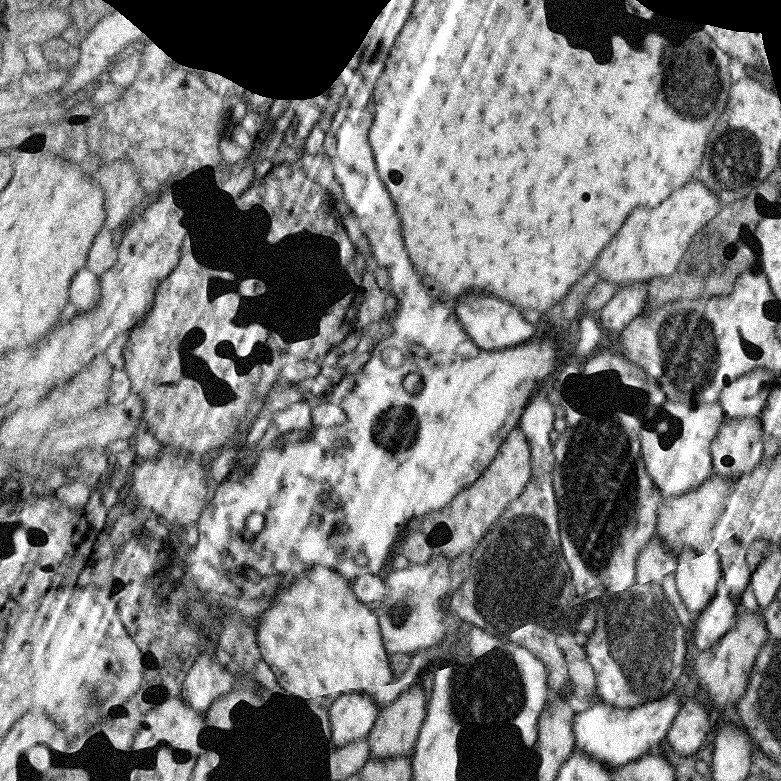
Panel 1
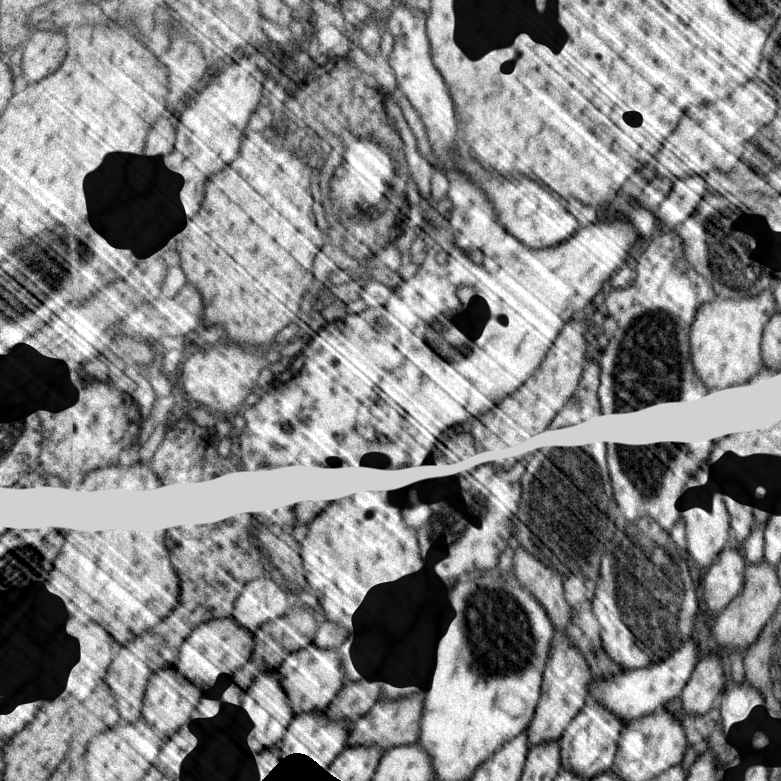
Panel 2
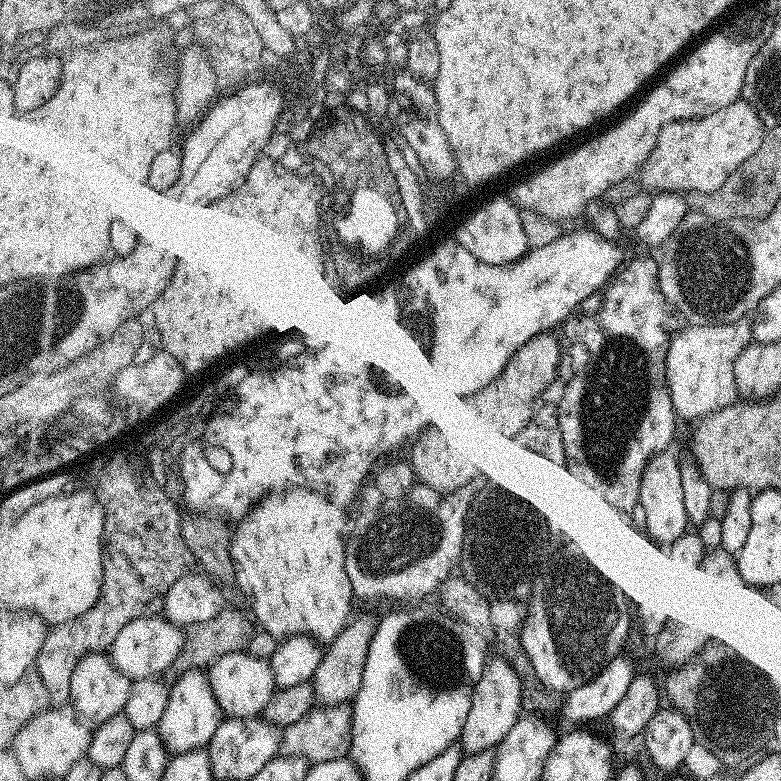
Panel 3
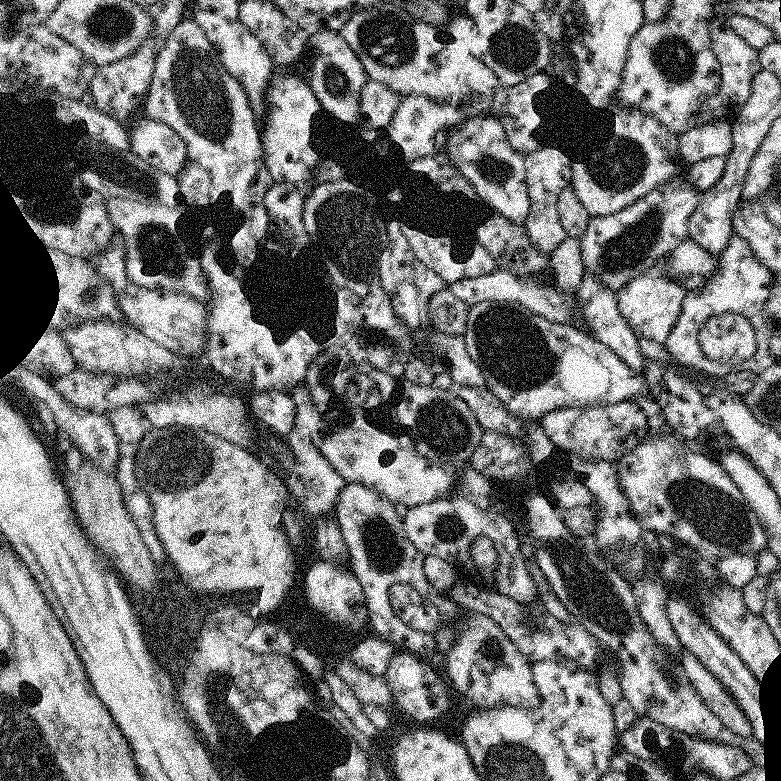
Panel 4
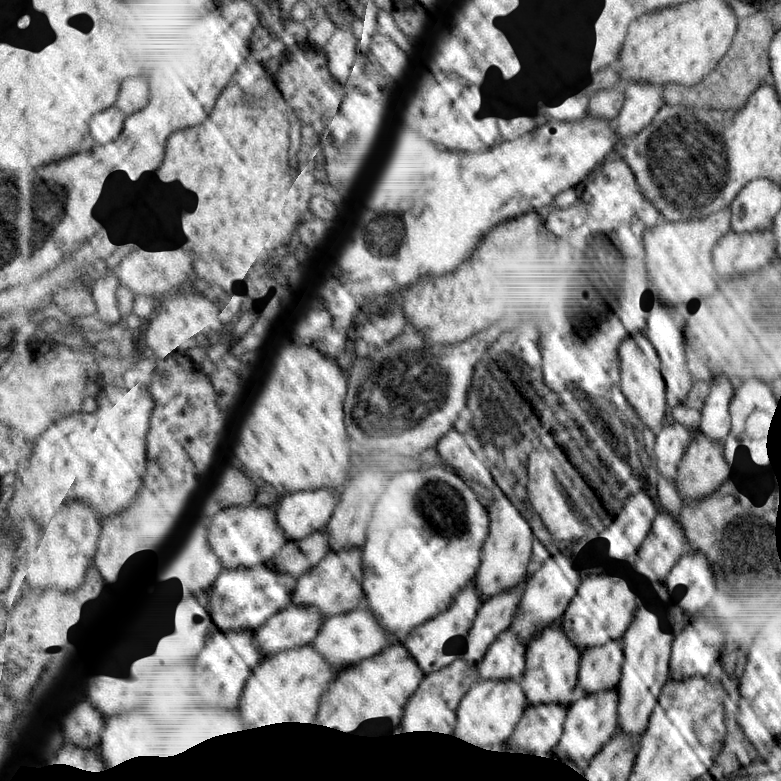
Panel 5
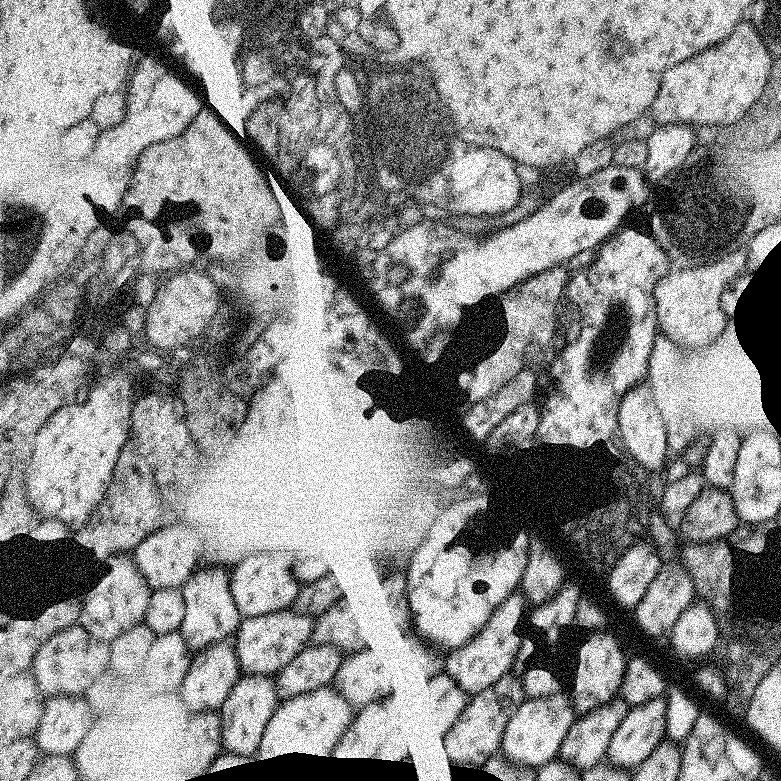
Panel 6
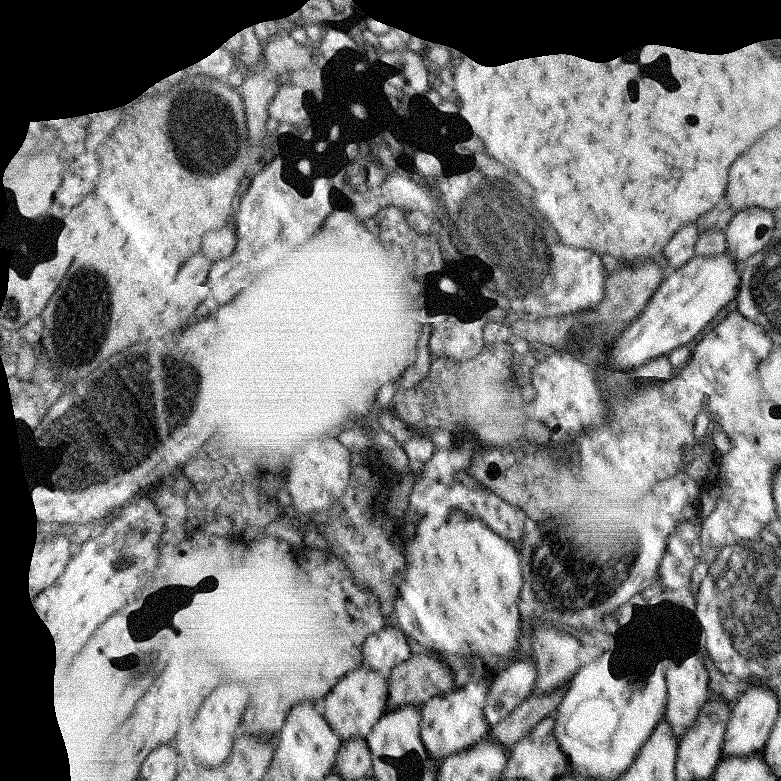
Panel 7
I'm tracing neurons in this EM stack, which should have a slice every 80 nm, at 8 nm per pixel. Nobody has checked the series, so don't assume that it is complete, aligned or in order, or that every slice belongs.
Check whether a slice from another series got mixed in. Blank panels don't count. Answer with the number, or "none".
4

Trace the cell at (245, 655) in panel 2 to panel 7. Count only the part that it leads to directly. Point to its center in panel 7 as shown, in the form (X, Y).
(357, 705)

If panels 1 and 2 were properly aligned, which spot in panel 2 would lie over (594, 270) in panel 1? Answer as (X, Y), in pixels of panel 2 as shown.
(646, 172)

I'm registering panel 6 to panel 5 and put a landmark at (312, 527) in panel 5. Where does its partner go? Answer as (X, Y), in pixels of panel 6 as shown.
(319, 577)

